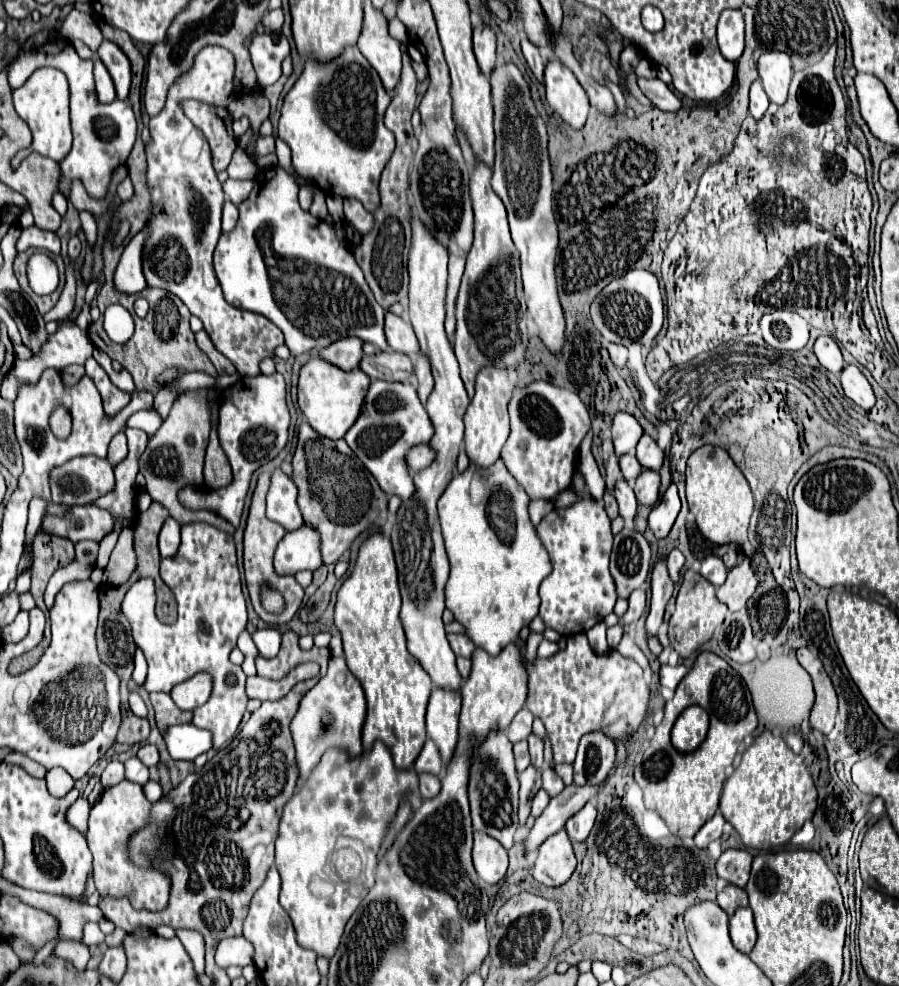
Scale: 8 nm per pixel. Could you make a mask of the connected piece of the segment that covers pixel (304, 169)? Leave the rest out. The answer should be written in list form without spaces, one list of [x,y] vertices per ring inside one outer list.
[[[348,46],[344,52],[328,62],[320,62],[308,56],[302,76],[296,80],[294,88],[286,94],[278,136],[292,150],[292,168],[306,182],[316,184],[324,194],[336,194],[342,198],[356,198],[364,204],[368,212],[380,206],[380,174],[394,152],[394,134],[384,126],[384,112],[390,104],[388,92],[382,88],[380,76],[364,60],[358,46]]]

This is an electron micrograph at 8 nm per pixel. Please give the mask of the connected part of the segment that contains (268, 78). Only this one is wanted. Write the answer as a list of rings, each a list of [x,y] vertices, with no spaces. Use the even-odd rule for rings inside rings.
[[[256,34],[250,42],[250,54],[258,84],[266,88],[282,76],[280,64],[290,54],[290,44],[280,34]]]

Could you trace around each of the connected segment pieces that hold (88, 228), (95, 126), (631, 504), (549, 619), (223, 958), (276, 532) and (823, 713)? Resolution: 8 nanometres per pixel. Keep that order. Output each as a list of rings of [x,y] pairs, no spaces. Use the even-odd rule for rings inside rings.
[[[80,212],[80,222],[82,222],[82,230],[84,230],[84,236],[86,236],[86,242],[90,248],[96,246],[96,220],[90,212]]]
[[[56,40],[48,42],[36,50],[20,50],[16,64],[8,70],[8,80],[12,88],[20,88],[24,80],[28,80],[38,68],[50,66],[58,68],[66,74],[70,82],[70,110],[72,110],[72,134],[74,134],[74,146],[70,154],[60,162],[62,168],[62,182],[70,182],[74,178],[80,178],[86,192],[102,200],[108,192],[112,174],[118,166],[124,166],[134,140],[136,140],[136,118],[132,112],[132,106],[128,100],[114,100],[112,104],[100,104],[96,98],[96,88],[94,88],[94,74],[92,74],[92,60],[82,60],[74,46],[66,40]]]
[[[620,478],[616,482],[616,488],[614,488],[614,496],[618,500],[618,506],[620,506],[620,516],[630,522],[636,514],[636,506],[638,506],[638,500],[634,496],[634,490],[628,486],[628,482],[624,478]]]
[[[578,472],[570,488],[582,498],[570,508],[550,512],[540,526],[536,526],[552,562],[552,572],[542,580],[540,586],[540,618],[544,620],[546,628],[552,628],[562,636],[588,632],[612,612],[618,598],[616,584],[608,570],[608,558],[612,550],[610,518],[606,516],[604,506],[594,502],[584,490],[584,480]]]
[[[234,936],[234,938],[224,938],[220,940],[216,948],[216,964],[220,968],[228,968],[232,964],[236,966],[252,966],[252,944],[244,940],[244,936]]]
[[[262,472],[260,478],[258,478],[258,486],[254,490],[254,496],[252,496],[252,506],[250,506],[250,514],[248,514],[248,524],[246,524],[246,530],[244,530],[244,576],[246,576],[246,586],[248,586],[248,592],[250,592],[250,600],[252,600],[252,606],[256,610],[256,614],[268,622],[268,624],[286,624],[292,620],[292,616],[298,612],[300,604],[302,604],[302,598],[304,598],[304,590],[290,578],[284,580],[284,576],[278,576],[275,570],[272,569],[273,556],[278,546],[278,542],[286,536],[286,528],[280,528],[280,524],[272,522],[266,518],[266,512],[264,512],[264,500],[266,500],[266,492],[268,492],[268,484],[270,484],[270,474]],[[262,586],[270,586],[274,590],[278,590],[282,596],[284,596],[284,610],[282,614],[272,614],[272,612],[266,612],[262,602],[260,602],[260,590]]]
[[[808,648],[798,650],[798,662],[812,676],[814,690],[816,690],[816,704],[810,714],[810,726],[826,736],[832,732],[836,712],[838,712],[838,698],[836,698],[834,686],[830,682],[830,676],[826,674],[822,662],[818,658],[814,658],[814,654]]]

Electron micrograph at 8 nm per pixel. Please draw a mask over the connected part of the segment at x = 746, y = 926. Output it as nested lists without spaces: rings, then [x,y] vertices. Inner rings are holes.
[[[738,908],[730,918],[730,938],[732,944],[742,952],[748,954],[756,944],[756,928],[750,908]]]

